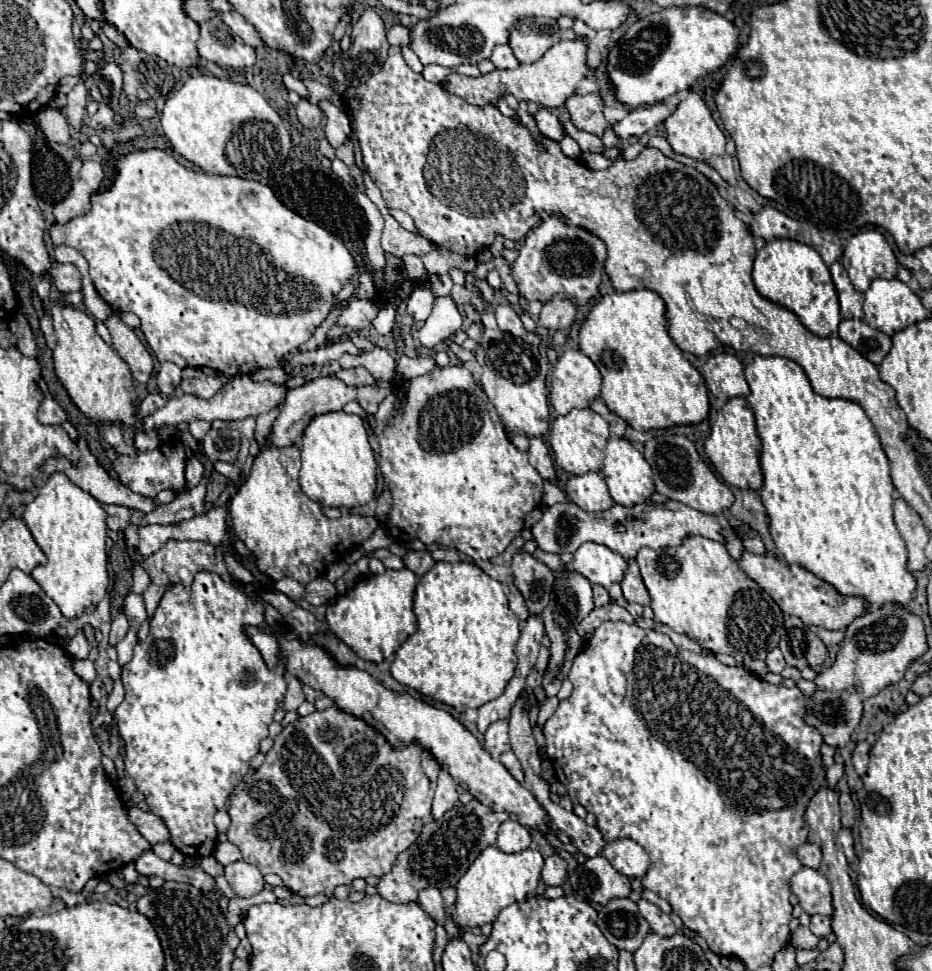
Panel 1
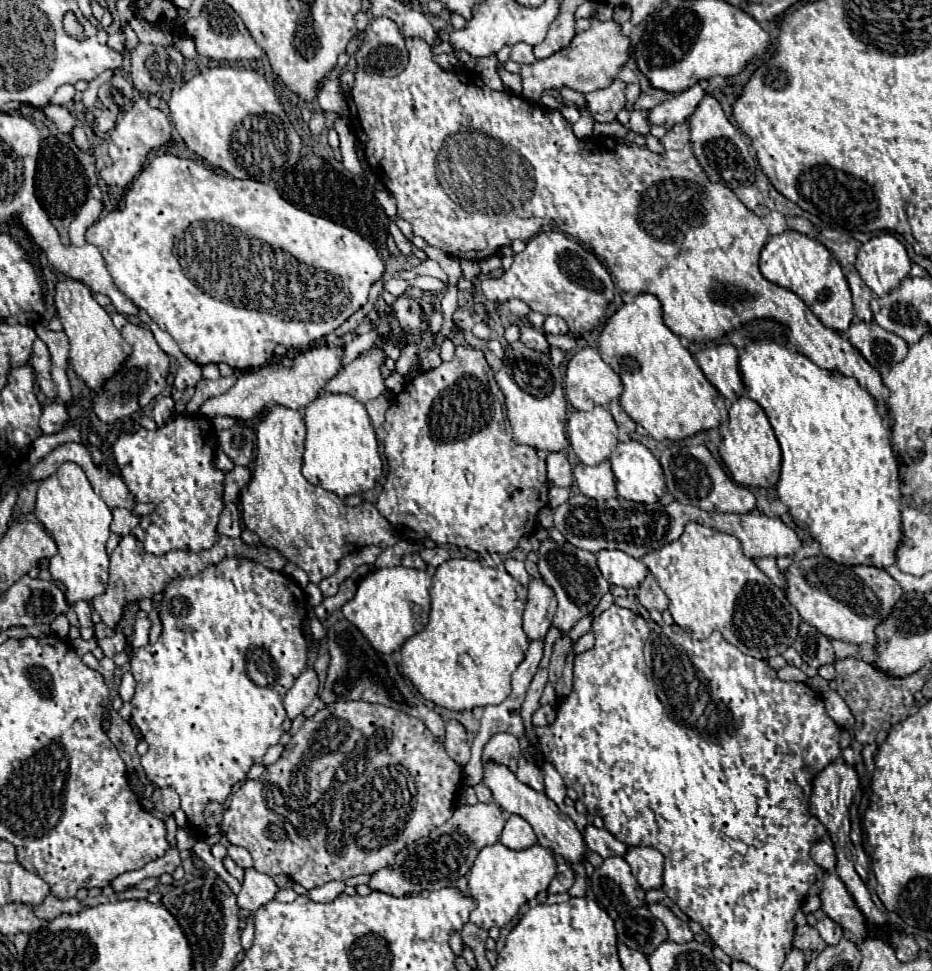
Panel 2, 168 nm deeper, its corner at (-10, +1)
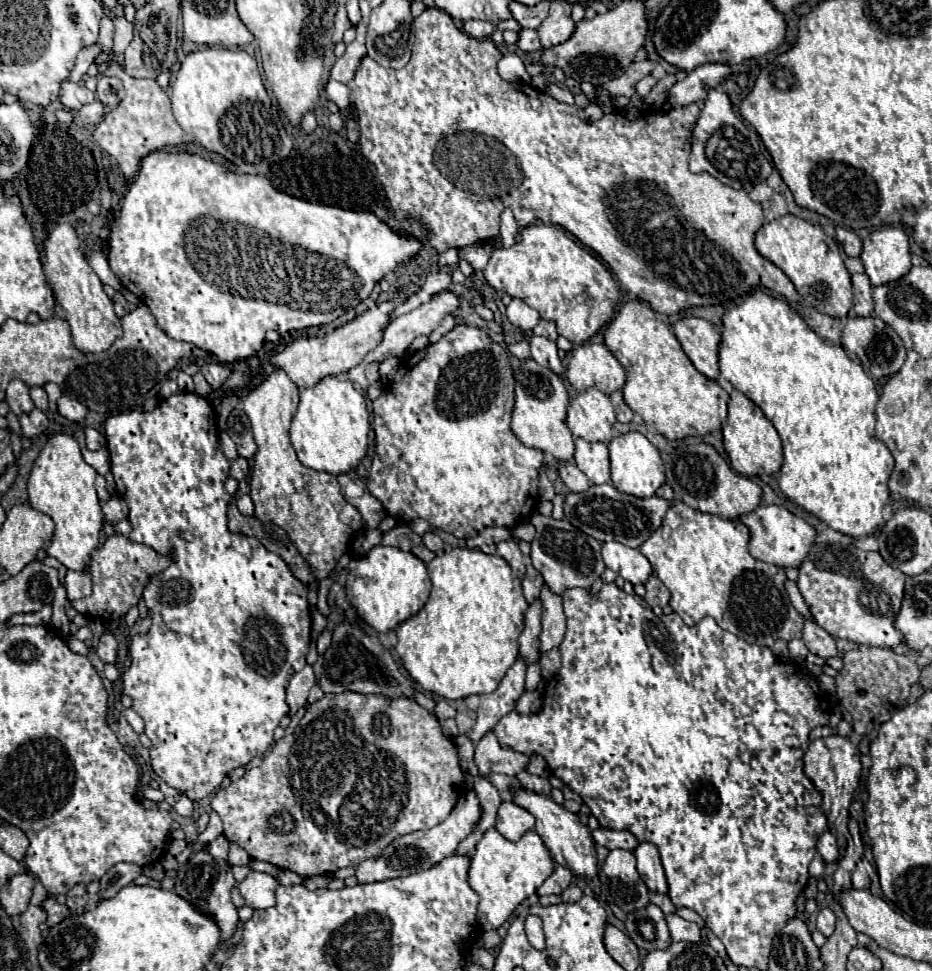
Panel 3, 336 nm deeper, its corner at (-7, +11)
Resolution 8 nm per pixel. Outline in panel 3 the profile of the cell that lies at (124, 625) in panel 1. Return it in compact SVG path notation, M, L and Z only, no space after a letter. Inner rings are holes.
M106 631L106 633L100 637L100 643L98 643L98 647L96 647L96 655L100 657L102 663L116 663L116 651L118 651L116 639L114 639L112 633Z

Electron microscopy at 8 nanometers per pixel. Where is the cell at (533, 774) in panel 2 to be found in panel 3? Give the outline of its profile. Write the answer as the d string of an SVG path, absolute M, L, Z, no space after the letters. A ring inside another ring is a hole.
M522 771L520 775L516 775L518 783L522 789L526 791L534 791L534 793L540 793L540 795L550 795L550 783L548 779L542 779L542 777L536 777L536 775L530 775L528 771Z

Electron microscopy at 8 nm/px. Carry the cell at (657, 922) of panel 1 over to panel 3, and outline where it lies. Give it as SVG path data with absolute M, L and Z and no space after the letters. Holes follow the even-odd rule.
M672 913L666 917L670 933L672 933L672 941L690 941L690 943L700 943L702 935L700 935L700 927L696 923L690 923L686 919L682 919L680 915Z

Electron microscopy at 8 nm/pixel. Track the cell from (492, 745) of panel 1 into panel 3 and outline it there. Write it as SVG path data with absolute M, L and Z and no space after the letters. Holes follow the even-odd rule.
M488 731L474 749L474 763L478 767L480 777L488 777L490 773L506 773L516 777L520 771L526 769L528 761L530 759L522 753L502 749L492 731Z

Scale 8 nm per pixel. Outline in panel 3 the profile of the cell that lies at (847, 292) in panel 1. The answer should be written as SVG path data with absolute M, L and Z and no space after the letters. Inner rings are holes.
M856 273L852 275L852 285L854 285L854 311L858 317L868 317L874 311L874 301L872 301L872 283L866 273Z

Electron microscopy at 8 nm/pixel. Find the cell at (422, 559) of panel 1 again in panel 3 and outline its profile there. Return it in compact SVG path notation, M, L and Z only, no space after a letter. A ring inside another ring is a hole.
M434 531L424 533L424 535L422 535L422 541L424 541L424 545L426 545L430 551L434 551L434 553L440 553L440 551L442 551L442 547L444 547L442 539L440 539Z

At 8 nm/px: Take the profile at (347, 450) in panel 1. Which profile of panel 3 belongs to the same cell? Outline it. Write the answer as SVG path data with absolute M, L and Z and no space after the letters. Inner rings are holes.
M324 377L314 387L300 391L300 405L292 417L290 439L302 465L332 475L354 469L368 449L368 409L356 385L344 377Z

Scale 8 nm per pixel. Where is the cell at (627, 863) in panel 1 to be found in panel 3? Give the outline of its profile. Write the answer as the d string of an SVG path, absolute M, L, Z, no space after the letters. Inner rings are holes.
M640 843L636 847L634 855L638 859L640 877L644 879L648 889L654 891L654 893L666 893L668 891L668 883L666 883L666 875L664 875L662 863L660 863L658 849L652 843Z

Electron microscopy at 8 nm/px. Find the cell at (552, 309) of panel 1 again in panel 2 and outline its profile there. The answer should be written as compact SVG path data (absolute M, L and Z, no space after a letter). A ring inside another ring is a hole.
M549 315L549 317L545 319L543 331L545 331L545 333L553 333L553 335L567 335L567 333L569 333L569 325L567 325L567 321L563 321L563 317Z

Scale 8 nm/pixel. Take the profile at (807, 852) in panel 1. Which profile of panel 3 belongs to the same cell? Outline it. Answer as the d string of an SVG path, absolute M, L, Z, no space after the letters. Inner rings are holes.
M826 831L826 833L819 836L816 849L818 849L818 853L826 863L834 863L840 857L836 837L830 831Z

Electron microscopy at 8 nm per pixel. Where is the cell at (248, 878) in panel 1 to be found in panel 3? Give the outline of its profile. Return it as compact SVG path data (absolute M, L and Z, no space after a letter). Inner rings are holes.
M250 871L250 875L238 887L246 905L252 909L268 909L276 905L274 893L276 893L278 881L268 873Z

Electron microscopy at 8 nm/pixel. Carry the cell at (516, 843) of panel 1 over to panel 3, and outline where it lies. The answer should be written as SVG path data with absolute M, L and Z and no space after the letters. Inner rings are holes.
M504 801L496 815L496 829L510 841L518 841L526 831L534 829L534 817L514 801Z

